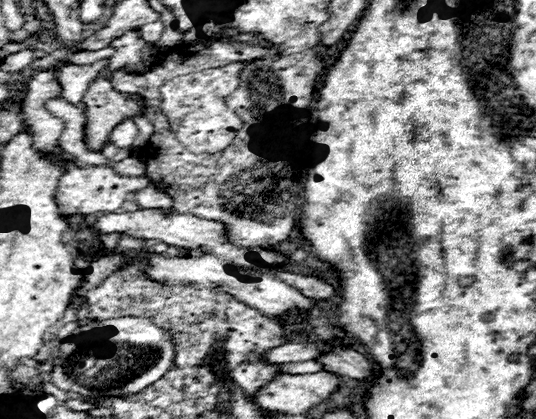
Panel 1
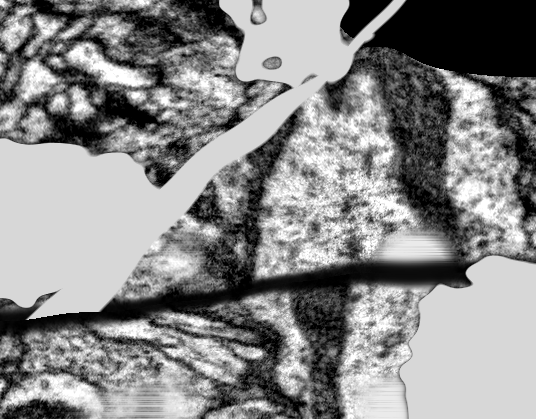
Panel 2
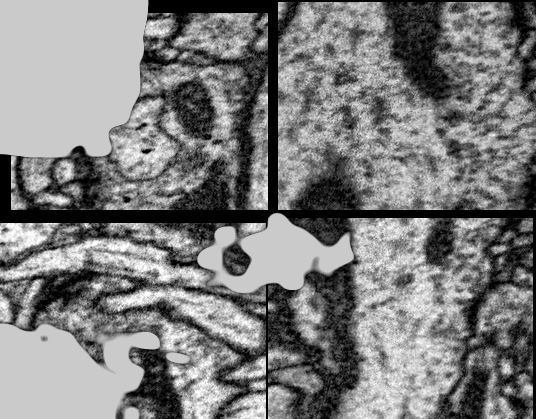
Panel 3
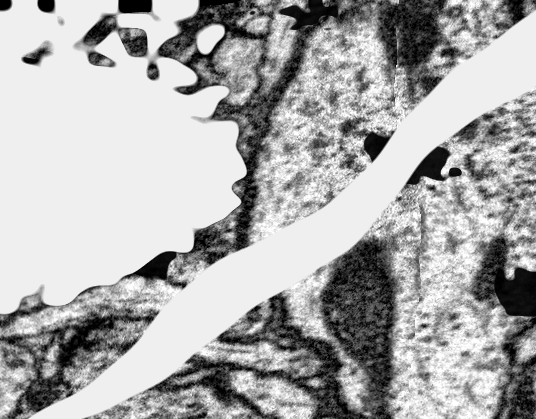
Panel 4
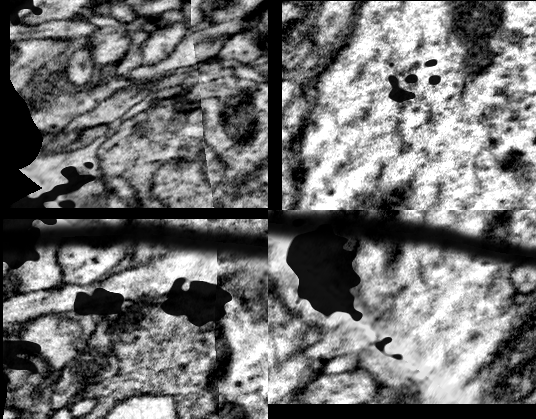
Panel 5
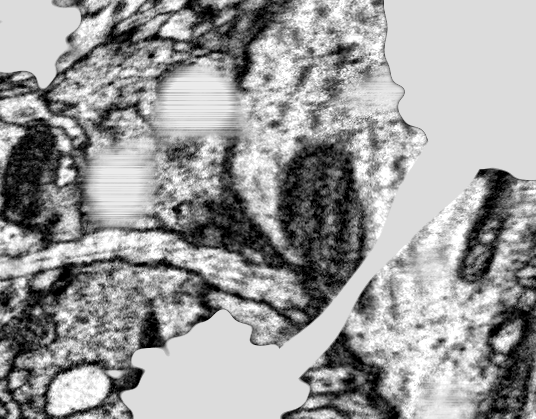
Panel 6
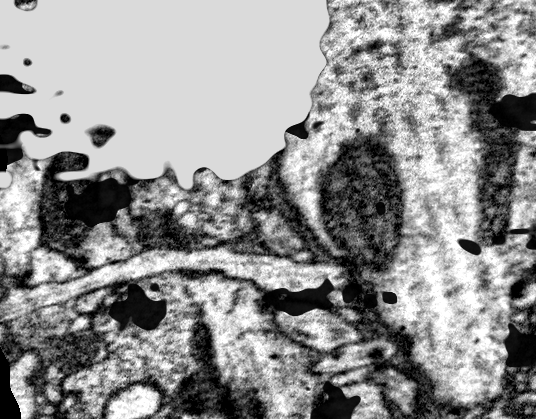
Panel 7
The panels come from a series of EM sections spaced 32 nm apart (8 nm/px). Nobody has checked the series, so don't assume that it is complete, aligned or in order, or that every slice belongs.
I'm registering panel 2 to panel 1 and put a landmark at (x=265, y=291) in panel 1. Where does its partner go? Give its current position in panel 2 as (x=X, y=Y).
(x=200, y=352)

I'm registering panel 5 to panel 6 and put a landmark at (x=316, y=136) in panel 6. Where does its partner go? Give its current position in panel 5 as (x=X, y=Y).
(x=380, y=175)

